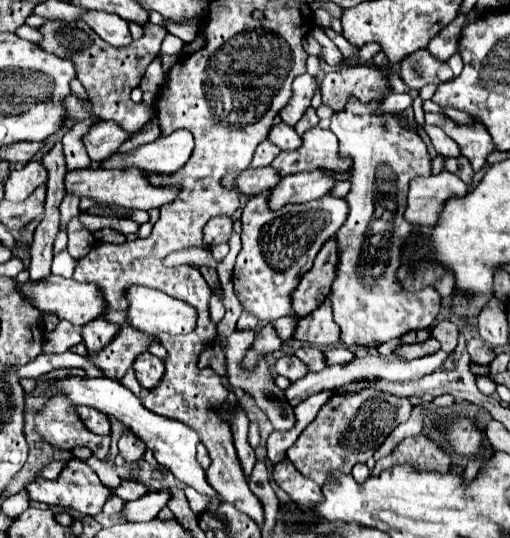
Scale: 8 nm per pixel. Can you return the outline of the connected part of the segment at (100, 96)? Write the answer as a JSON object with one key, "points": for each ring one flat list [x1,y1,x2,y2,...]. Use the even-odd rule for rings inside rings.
{"points":[[49,20,43,26,39,26,39,30,43,34,39,46,45,52,57,54,59,58,69,58,75,64,77,78,85,86,89,100,93,102,93,114,97,114,99,120,115,120,125,132,131,134,131,132,137,132,153,118,151,106,145,106,143,102,133,102,129,96,131,96,131,90,139,86,147,64,159,56,161,42,169,34,167,28,149,22,149,26,143,26,143,36,123,48,113,48,105,44,81,20,79,22]]}

